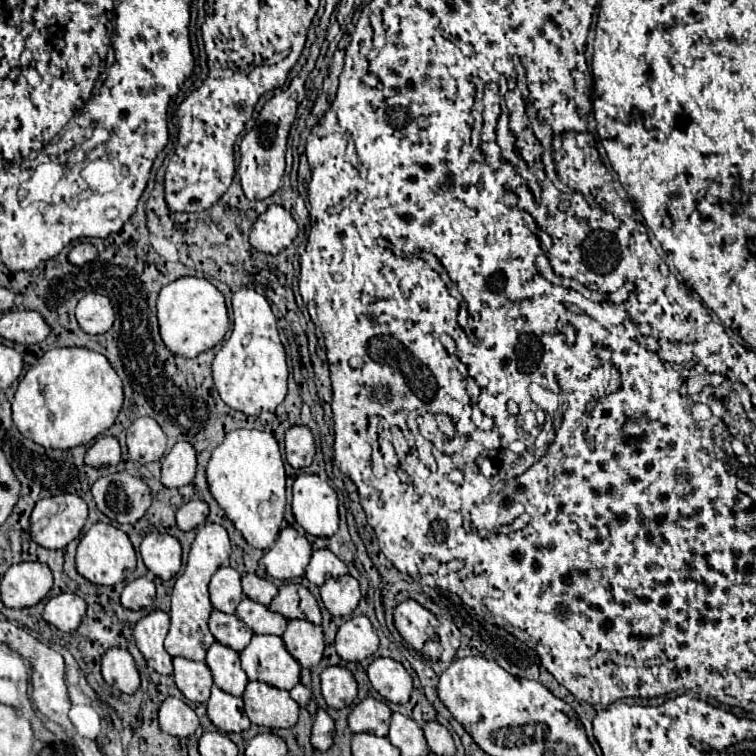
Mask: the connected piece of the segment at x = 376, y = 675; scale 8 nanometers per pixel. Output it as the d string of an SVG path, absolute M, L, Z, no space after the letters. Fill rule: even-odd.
M388 657L374 659L368 667L368 679L372 687L392 703L408 703L412 697L414 691L412 677L404 669L404 665L394 659Z

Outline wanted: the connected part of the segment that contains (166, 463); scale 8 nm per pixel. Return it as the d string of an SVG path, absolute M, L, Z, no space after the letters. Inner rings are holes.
M178 441L162 461L162 483L166 487L182 487L194 479L196 451L188 441Z

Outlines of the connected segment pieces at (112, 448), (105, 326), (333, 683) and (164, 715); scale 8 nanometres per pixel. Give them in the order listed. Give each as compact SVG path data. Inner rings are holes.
M98 437L94 445L86 451L84 463L90 467L118 465L120 463L120 443L116 437Z
M86 293L76 305L76 319L88 335L106 333L114 323L114 307L106 295Z
M330 665L322 671L322 695L326 703L334 709L342 709L350 705L358 695L358 683L350 669L340 665Z
M168 697L162 703L158 721L160 721L162 731L166 731L174 737L192 735L200 727L196 711L188 703L184 703L182 699L176 699L176 697Z

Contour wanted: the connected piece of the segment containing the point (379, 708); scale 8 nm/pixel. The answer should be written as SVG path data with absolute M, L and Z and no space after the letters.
M368 697L352 709L352 713L348 715L348 725L352 733L374 733L384 737L388 735L390 715L392 711L384 701Z

